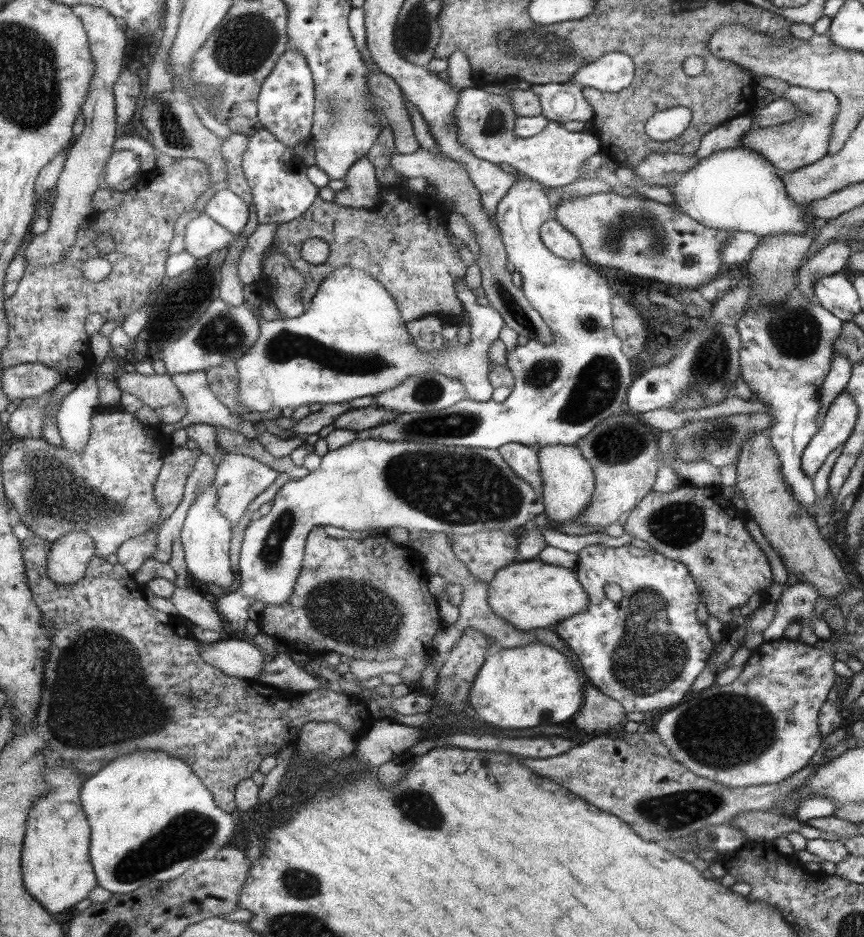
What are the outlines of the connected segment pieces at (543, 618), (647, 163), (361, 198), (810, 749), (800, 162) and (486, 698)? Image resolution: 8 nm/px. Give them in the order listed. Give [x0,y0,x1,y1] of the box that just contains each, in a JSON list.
[[488,560,588,632],[632,153,695,189],[331,158,380,208],[655,637,835,788],[741,85,838,173],[468,641,585,728]]

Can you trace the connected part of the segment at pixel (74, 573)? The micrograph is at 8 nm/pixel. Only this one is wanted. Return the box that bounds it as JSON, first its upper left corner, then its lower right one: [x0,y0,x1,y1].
[49,531,98,585]

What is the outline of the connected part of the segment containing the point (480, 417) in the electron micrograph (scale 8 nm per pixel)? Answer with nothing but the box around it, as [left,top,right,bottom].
[356,173,632,449]

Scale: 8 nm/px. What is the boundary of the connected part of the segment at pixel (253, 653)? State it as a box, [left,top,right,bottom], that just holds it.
[202,639,264,679]

